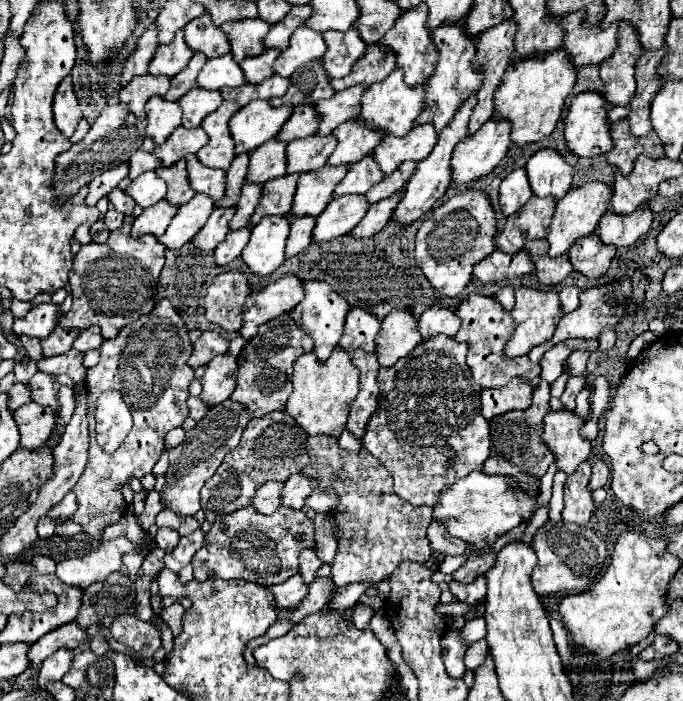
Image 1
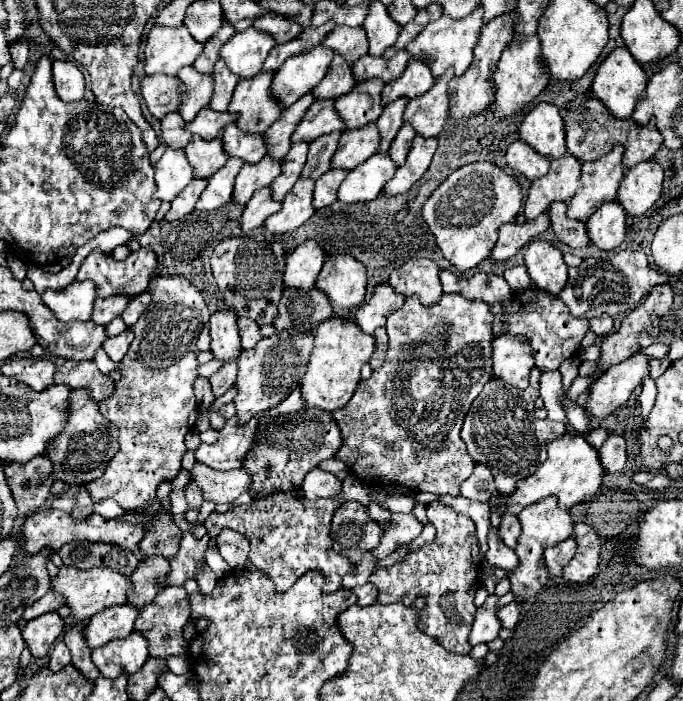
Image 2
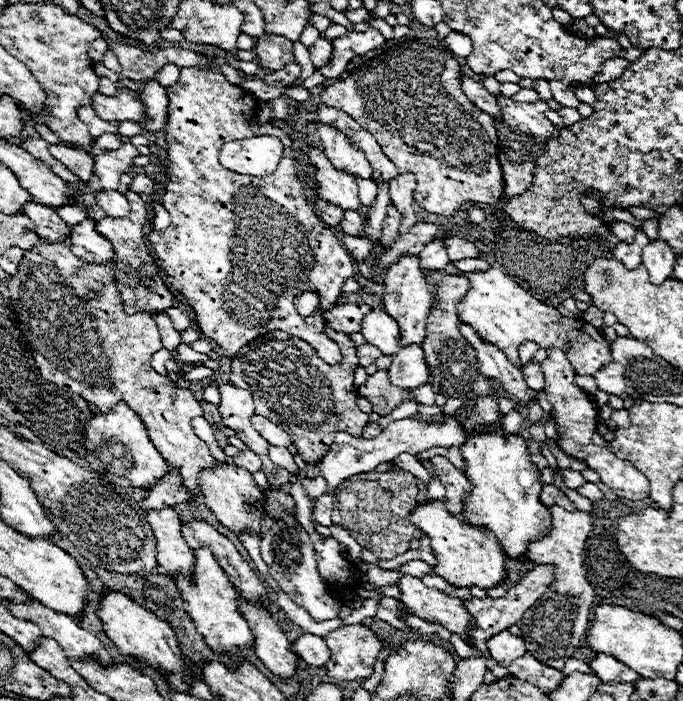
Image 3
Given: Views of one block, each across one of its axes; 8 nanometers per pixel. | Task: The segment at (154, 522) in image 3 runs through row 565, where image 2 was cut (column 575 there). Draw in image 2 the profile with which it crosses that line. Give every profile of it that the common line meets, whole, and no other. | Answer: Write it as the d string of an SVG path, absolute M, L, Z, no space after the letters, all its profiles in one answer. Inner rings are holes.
M572 154L552 160L546 176L532 182L524 202L524 216L536 218L556 200L570 200L580 188L580 162Z

